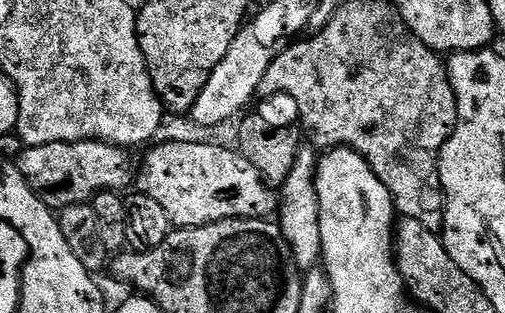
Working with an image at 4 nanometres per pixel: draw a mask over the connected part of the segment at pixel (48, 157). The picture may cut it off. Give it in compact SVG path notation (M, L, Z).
M81 140L80 142L48 142L44 146L32 146L31 148L23 147L21 149L22 153L19 156L16 156L16 163L18 165L18 169L20 170L20 174L23 178L28 182L28 186L34 192L38 193L39 196L42 197L43 200L46 201L47 206L50 207L51 210L61 210L67 208L68 206L72 206L73 204L84 204L90 201L93 201L93 198L96 194L100 194L101 192L116 192L121 193L123 191L122 188L126 188L135 183L136 180L136 164L130 161L130 156L125 147L119 146L117 144L106 144L103 140Z

